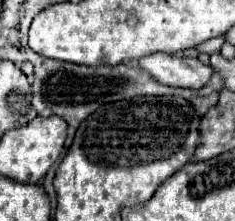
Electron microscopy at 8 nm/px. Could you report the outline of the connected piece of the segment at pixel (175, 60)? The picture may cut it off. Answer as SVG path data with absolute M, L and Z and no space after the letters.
M166 53L148 55L138 63L142 69L152 73L152 77L162 85L184 87L184 89L202 89L214 73L210 65L204 65L198 59L174 57Z

